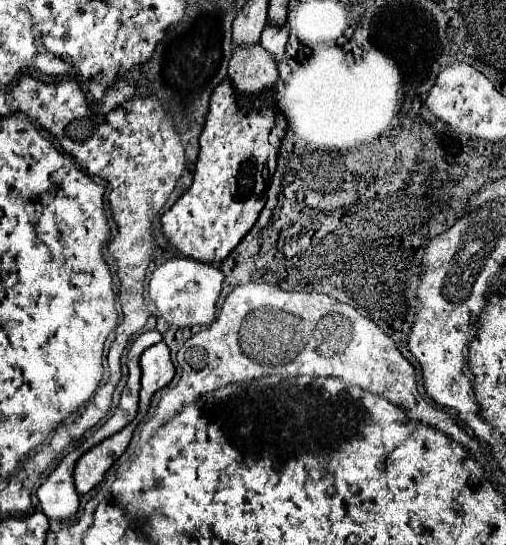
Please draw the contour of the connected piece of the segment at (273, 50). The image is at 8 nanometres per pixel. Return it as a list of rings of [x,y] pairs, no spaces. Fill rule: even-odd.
[[[267,25],[263,29],[263,35],[261,35],[261,45],[265,47],[265,51],[269,51],[273,55],[273,59],[279,63],[283,59],[283,53],[285,53],[285,43],[287,43],[287,37],[289,37],[289,31],[287,27],[275,27],[275,25]]]

